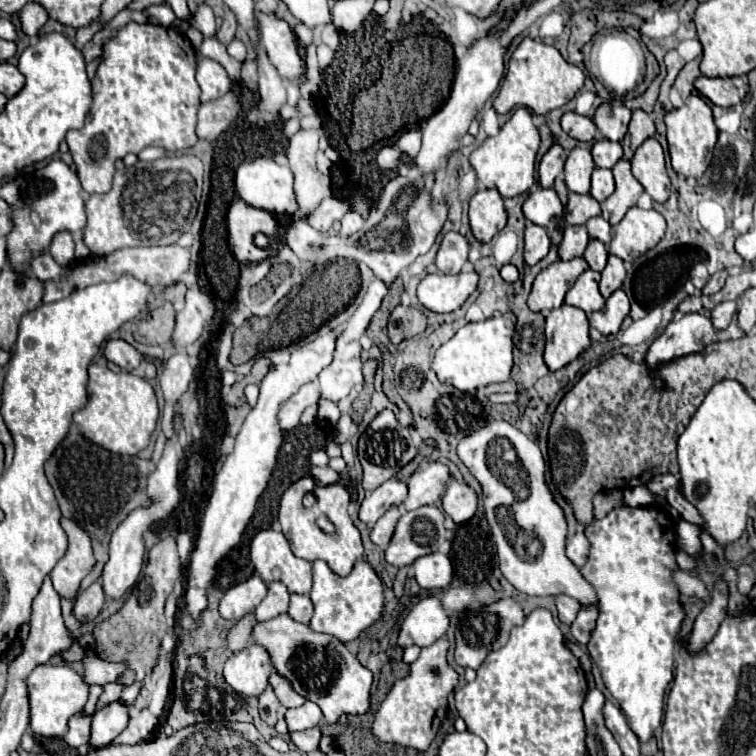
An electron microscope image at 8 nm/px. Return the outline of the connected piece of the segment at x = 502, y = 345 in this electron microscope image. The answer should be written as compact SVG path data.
M514 314L486 318L482 322L468 322L462 326L448 342L444 342L434 356L432 370L438 380L450 384L462 392L472 392L480 386L488 386L494 382L506 382L512 370L512 334L516 326Z

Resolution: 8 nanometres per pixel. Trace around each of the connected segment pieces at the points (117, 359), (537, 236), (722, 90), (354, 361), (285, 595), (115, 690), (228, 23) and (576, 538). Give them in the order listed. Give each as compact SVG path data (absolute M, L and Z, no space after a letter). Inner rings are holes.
M120 338L108 340L104 356L110 362L114 362L116 366L120 366L122 370L134 370L142 362L142 354L132 344L128 344L126 340L120 340Z
M528 222L526 224L526 234L524 234L524 242L526 242L526 248L524 248L524 260L528 266L534 266L538 260L542 260L548 250L550 250L550 238L546 234L546 230L538 224L532 224Z
M700 76L694 82L694 88L706 96L712 104L730 108L744 100L748 94L748 78L746 76L734 76L734 78L708 78Z
M376 278L376 280L370 284L368 294L366 294L364 302L360 304L358 312L348 320L346 328L338 334L332 364L326 366L326 368L320 372L320 376L318 376L320 388L322 388L322 398L324 398L324 400L340 402L342 398L346 398L346 396L350 394L350 390L352 390L356 384L362 384L364 376L362 376L362 356L360 356L360 352L362 352L362 346L360 346L360 334L366 330L366 326L368 326L372 314L378 310L378 306L380 306L382 298L386 296L386 292L388 292L388 286Z
M270 582L266 598L254 610L256 620L264 622L264 620L270 620L270 618L274 618L278 614L284 614L288 610L288 602L290 602L288 588L282 582Z
M115 682L108 683L104 686L103 693L101 694L96 704L96 709L101 710L104 706L119 699L124 686Z
M224 8L222 28L216 32L216 38L222 40L224 44L228 44L228 42L234 38L234 34L236 34L236 26L238 26L238 22L234 20L234 12L230 12L230 8ZM220 36L222 36L222 38L220 38Z
M578 530L578 532L566 542L566 556L568 556L578 568L582 568L584 562L586 562L586 558L588 558L588 546L590 546L590 544L588 544L584 532Z

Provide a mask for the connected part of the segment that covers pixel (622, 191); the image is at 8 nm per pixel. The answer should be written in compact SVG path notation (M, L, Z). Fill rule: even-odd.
M620 160L614 168L614 180L616 180L616 190L612 196L608 196L602 202L602 218L608 220L612 226L618 224L624 214L638 204L640 194L644 192L642 184L632 176L630 172L630 162L628 160Z

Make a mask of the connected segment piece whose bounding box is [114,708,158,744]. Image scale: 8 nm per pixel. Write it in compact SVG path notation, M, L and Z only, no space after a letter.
M144 708L142 712L138 712L136 716L130 718L128 728L114 742L118 742L118 744L138 744L140 740L146 740L152 734L152 730L156 728L156 724L158 724L158 718L152 716Z

